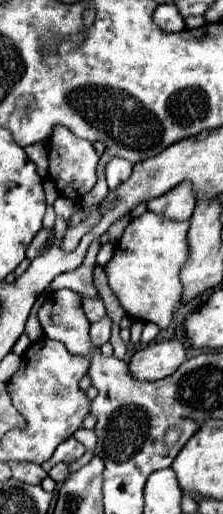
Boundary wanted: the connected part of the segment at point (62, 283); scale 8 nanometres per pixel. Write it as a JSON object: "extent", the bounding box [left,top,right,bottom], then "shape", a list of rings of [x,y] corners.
{"extent":[48,240,100,296],"shape":[[[94,240],[88,248],[86,260],[80,268],[60,274],[50,282],[48,288],[70,288],[82,296],[98,296],[94,284],[92,284],[92,270],[96,266],[96,254],[100,250],[100,240]]]}

